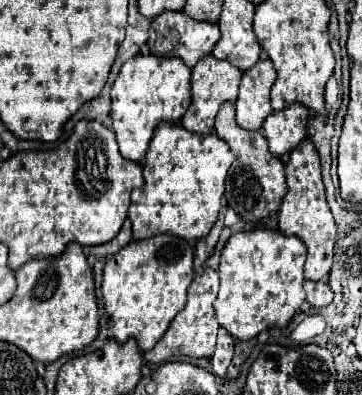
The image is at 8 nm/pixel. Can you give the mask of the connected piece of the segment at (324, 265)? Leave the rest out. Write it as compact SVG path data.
M303 139L295 151L291 151L289 161L285 165L289 191L279 209L279 231L283 235L299 237L307 247L305 261L305 279L311 281L327 281L331 263L333 263L333 245L335 245L335 221L331 209L325 201L325 187L321 181L321 165L319 153L309 139Z

